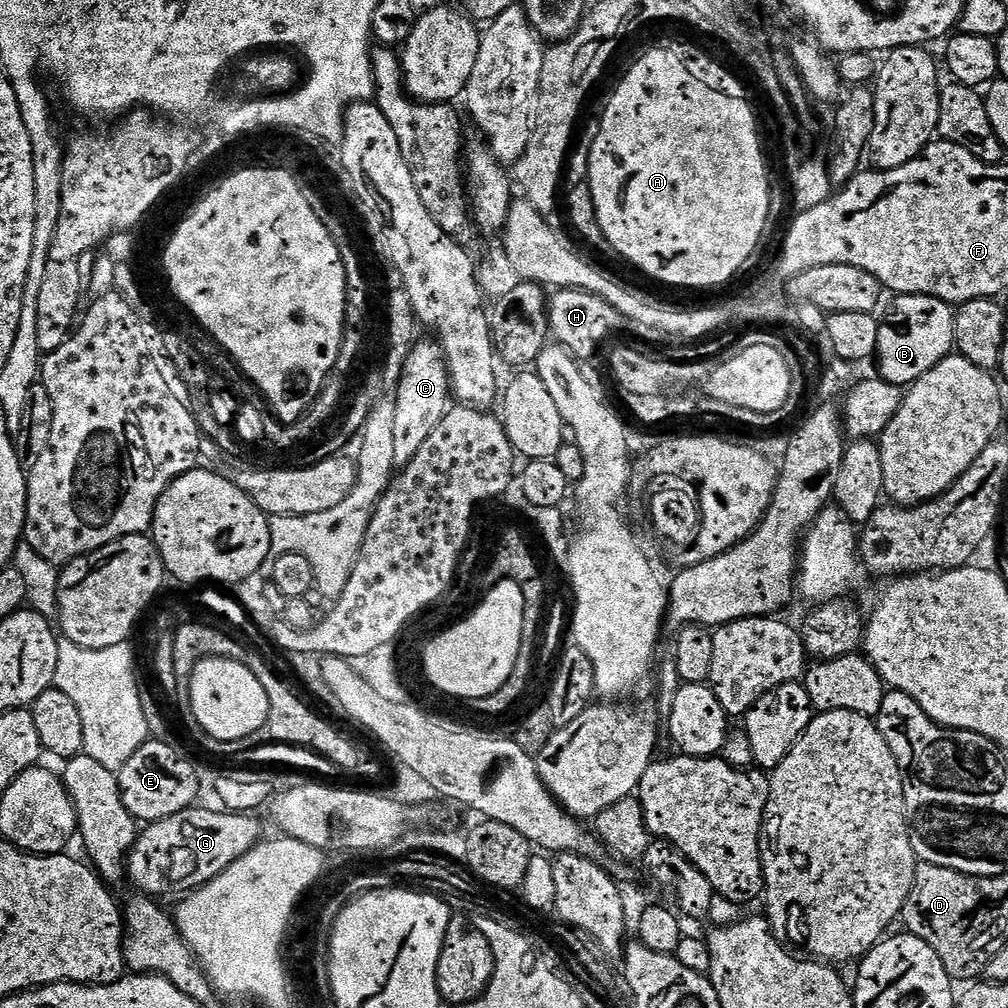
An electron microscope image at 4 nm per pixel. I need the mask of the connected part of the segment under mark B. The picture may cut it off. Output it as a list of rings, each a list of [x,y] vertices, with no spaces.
[[[897,295],[895,300],[896,308],[900,311],[900,328],[896,324],[881,323],[878,330],[878,346],[876,347],[874,364],[880,367],[879,379],[891,384],[911,386],[918,378],[922,378],[922,374],[926,374],[926,370],[938,366],[938,362],[953,355],[956,348],[956,314],[953,305],[933,296]]]

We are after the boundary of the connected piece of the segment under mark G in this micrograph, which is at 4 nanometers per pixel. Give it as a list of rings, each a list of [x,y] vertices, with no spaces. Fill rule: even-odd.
[[[200,807],[186,808],[165,820],[149,823],[139,833],[135,847],[128,853],[126,874],[144,891],[141,893],[152,898],[168,896],[171,892],[180,892],[179,894],[191,893],[204,884],[209,884],[214,877],[225,872],[230,865],[238,862],[247,852],[261,843],[260,824],[256,821],[257,817],[255,815],[227,810],[211,812],[208,808]]]

